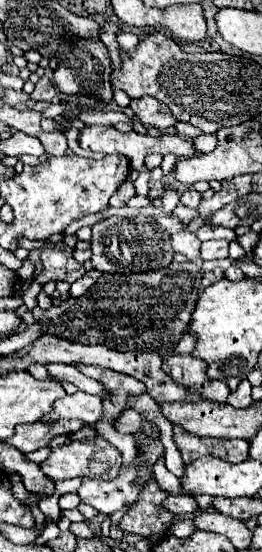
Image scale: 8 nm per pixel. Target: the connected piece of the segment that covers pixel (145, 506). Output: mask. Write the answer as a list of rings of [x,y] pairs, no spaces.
[[[150,480],[148,486],[144,488],[144,494],[140,494],[140,502],[132,506],[120,526],[126,534],[140,534],[140,536],[152,536],[152,534],[162,534],[170,528],[174,522],[174,514],[168,514],[166,510],[160,510],[160,502],[168,498],[166,492],[162,492],[156,484],[156,480]]]

